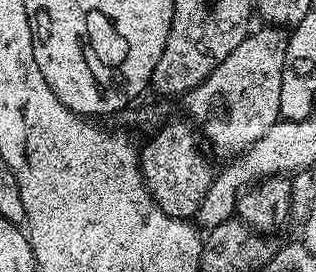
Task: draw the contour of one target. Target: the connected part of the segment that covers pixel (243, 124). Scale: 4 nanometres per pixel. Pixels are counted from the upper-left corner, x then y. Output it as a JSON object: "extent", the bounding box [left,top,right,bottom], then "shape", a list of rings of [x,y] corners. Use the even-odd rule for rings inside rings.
{"extent":[184,27,287,159],"shape":[[[261,27],[258,31],[250,32],[248,37],[211,71],[211,75],[199,87],[190,89],[184,94],[185,109],[188,120],[209,140],[209,145],[224,159],[232,159],[250,149],[275,123],[282,120],[281,115],[281,88],[283,87],[283,67],[285,66],[285,42],[287,33],[281,27]]]}

